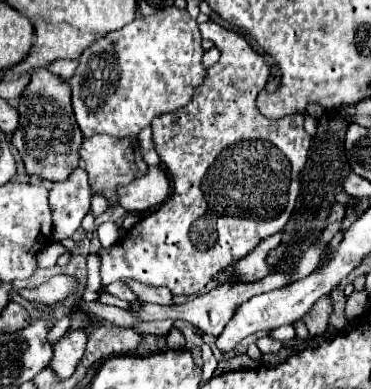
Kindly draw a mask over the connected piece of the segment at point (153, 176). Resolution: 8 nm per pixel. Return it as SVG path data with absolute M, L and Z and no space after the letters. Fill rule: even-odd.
M151 167L147 175L131 181L131 185L121 185L117 189L117 201L127 211L147 211L169 197L169 179L159 167Z

